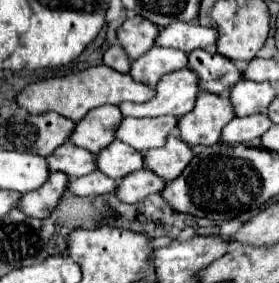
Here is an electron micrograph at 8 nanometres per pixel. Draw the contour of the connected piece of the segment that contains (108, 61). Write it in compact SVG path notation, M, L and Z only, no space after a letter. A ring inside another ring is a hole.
M112 45L106 53L104 53L104 65L120 71L120 73L128 73L130 71L130 57L122 51L120 45Z

